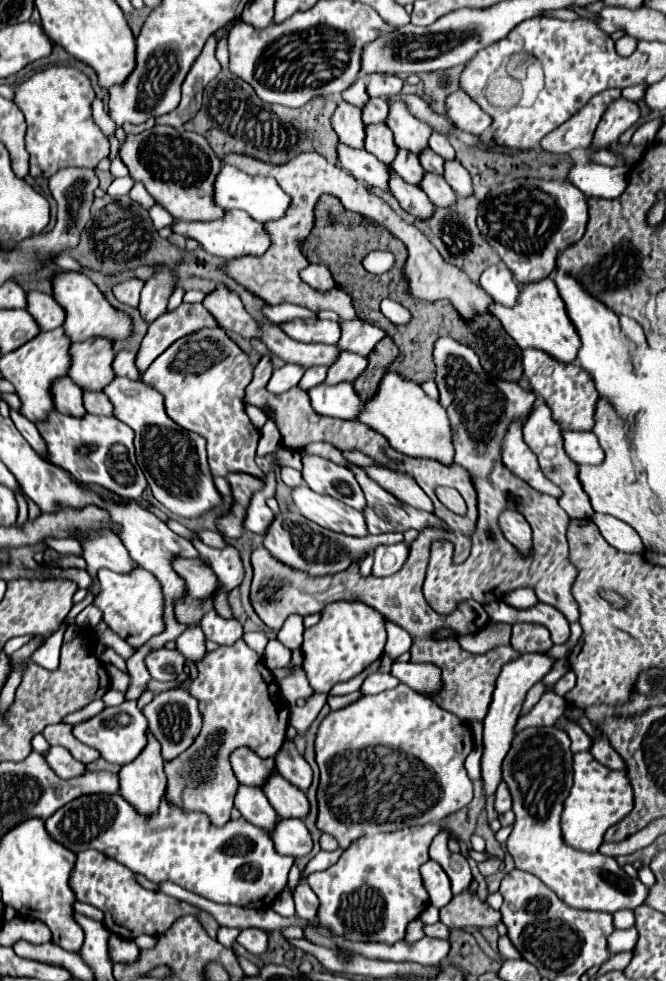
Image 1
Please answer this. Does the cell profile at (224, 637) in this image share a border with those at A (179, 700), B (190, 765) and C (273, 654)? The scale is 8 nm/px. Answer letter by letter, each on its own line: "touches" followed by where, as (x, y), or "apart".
A: apart
B: touches (231, 643)
C: apart

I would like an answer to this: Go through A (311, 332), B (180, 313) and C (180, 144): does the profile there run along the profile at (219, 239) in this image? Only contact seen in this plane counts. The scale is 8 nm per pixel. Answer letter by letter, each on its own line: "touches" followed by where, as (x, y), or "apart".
A: apart
B: apart
C: touches (203, 221)

